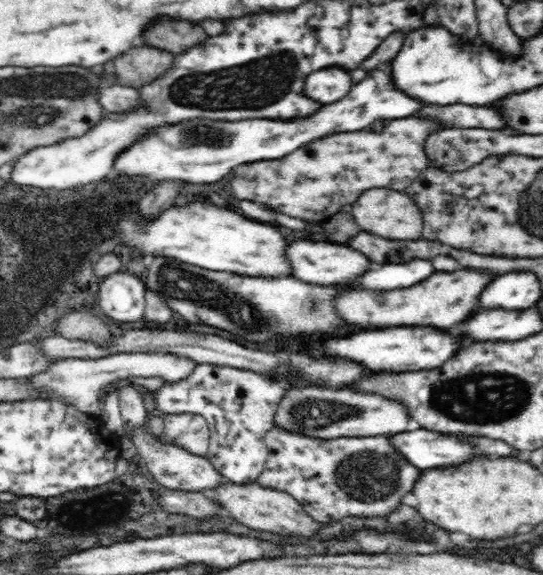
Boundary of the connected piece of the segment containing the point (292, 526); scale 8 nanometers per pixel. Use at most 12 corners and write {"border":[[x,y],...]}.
{"border":[[221,483],[215,502],[253,530],[311,536],[321,524],[289,493]]}

